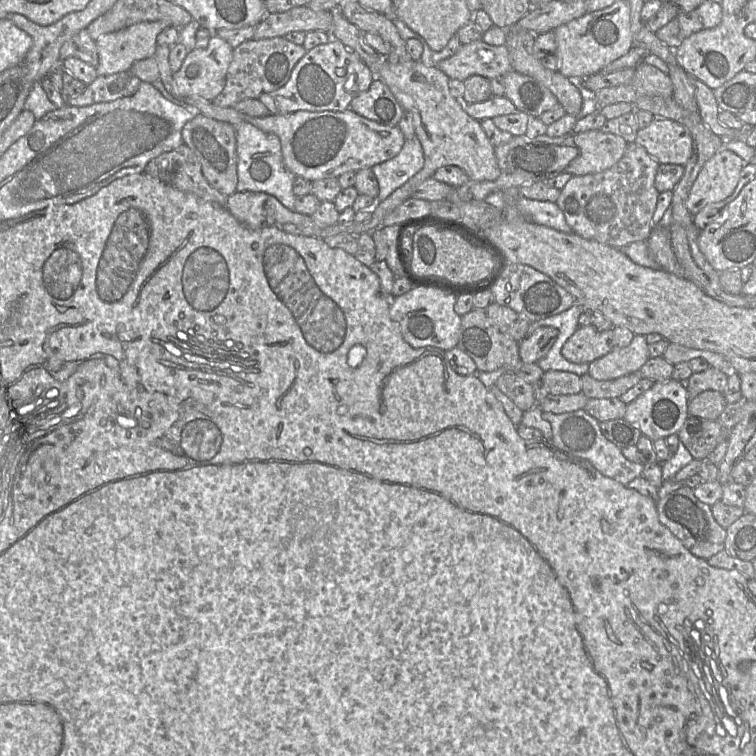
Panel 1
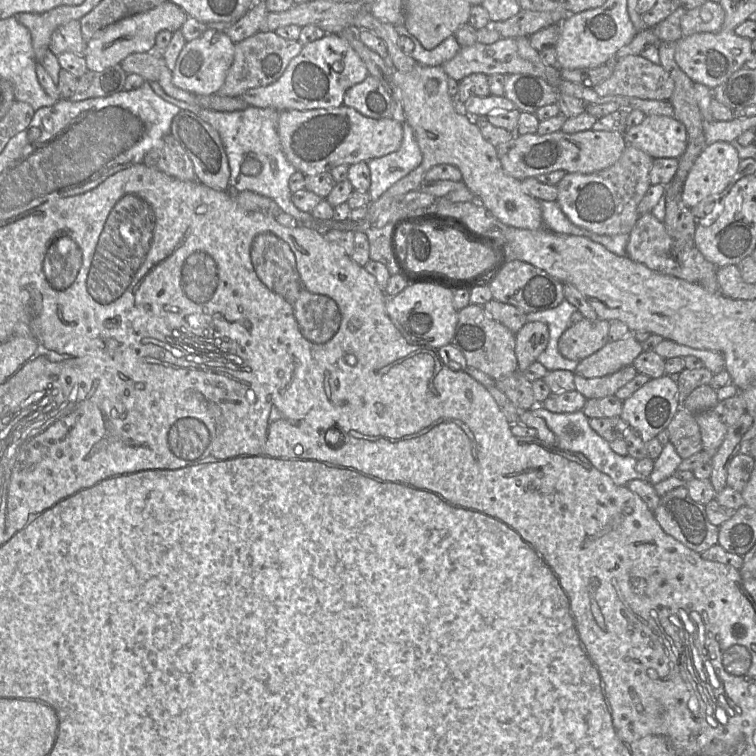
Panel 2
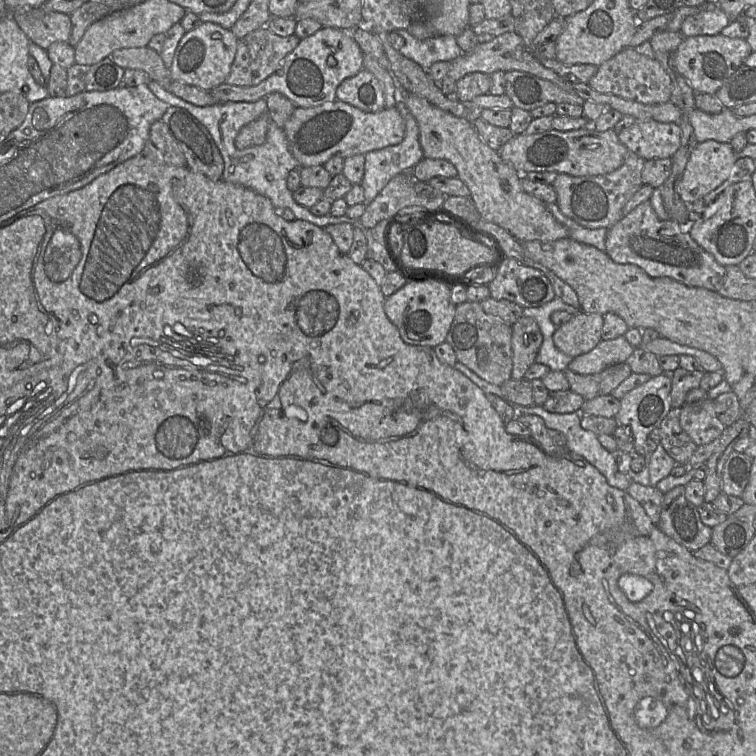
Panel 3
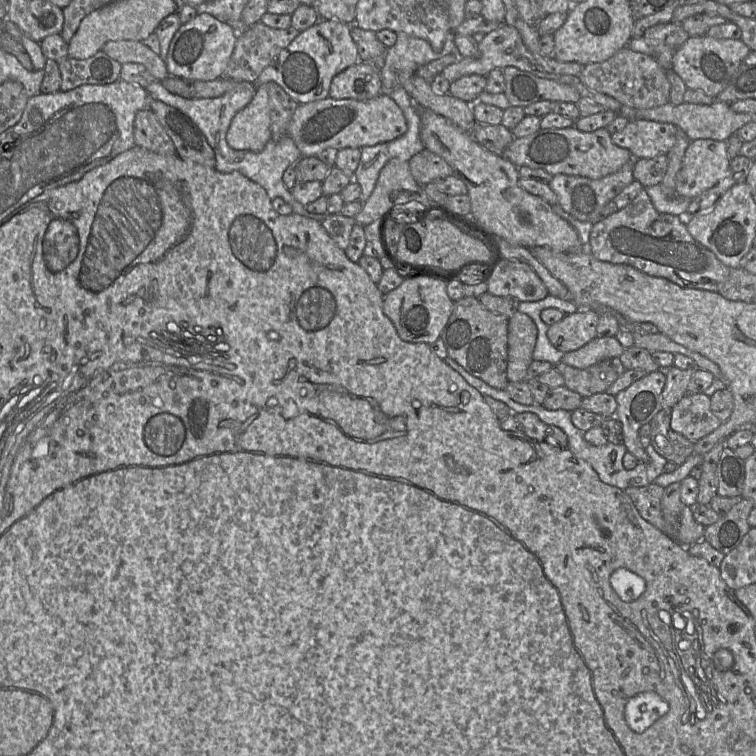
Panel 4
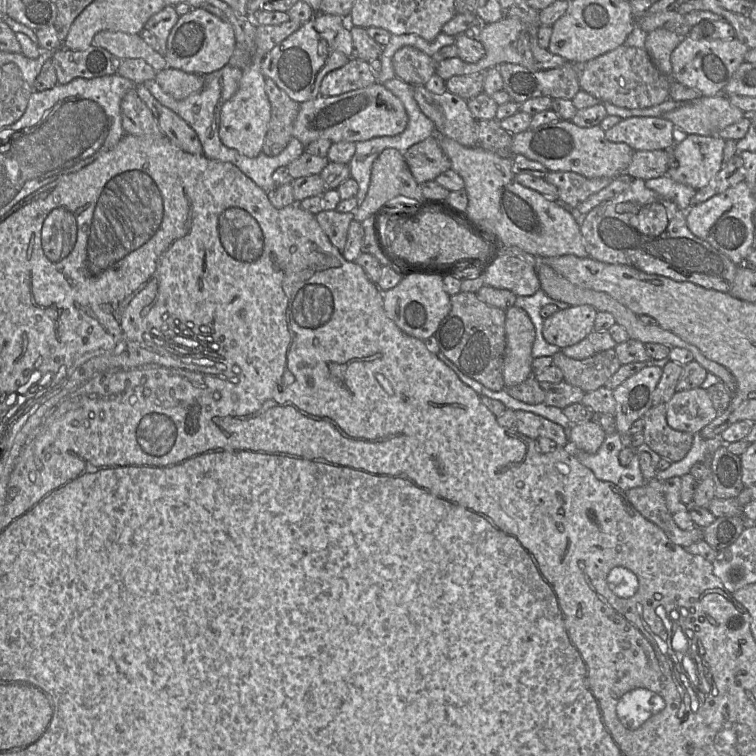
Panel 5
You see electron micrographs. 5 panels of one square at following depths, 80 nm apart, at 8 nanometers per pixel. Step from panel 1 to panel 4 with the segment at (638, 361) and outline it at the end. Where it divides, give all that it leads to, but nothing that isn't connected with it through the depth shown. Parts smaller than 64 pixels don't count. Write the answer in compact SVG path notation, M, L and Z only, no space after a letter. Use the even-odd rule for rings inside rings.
M597 336L583 347L564 353L562 361L569 366L585 369L605 359L620 358L624 350L615 336Z

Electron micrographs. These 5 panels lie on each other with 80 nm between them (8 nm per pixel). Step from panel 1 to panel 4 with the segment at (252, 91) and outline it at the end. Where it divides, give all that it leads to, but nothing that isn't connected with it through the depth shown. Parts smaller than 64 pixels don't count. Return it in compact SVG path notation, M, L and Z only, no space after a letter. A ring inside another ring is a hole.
M259 22L237 35L225 76L234 82L255 83L262 71L272 64L300 32L290 26L275 29Z

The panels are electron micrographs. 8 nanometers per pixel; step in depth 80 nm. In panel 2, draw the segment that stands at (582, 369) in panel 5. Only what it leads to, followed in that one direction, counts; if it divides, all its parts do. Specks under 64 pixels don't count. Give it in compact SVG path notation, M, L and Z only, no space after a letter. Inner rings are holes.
M625 366L615 373L596 378L585 378L574 373L576 391L586 400L613 396L616 392L631 381L638 374L632 366Z

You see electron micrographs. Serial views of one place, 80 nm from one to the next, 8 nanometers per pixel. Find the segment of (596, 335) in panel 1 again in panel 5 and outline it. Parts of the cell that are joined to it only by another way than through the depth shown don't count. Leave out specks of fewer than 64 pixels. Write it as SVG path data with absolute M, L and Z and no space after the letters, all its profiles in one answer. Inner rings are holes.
M590 305L569 306L559 309L543 321L543 337L563 349L575 345L594 329L598 311Z

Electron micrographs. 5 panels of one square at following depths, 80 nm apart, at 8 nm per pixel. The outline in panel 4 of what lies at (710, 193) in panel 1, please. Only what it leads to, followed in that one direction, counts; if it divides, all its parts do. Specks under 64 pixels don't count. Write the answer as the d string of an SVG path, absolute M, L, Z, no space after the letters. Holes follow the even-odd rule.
M697 139L689 143L676 176L676 195L694 198L728 175L727 142Z

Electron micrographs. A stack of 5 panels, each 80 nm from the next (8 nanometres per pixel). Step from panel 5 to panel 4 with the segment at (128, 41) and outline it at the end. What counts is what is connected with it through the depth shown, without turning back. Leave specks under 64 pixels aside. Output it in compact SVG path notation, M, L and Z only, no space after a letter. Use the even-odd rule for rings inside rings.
M109 41L105 43L102 51L120 64L129 62L142 64L158 81L170 76L165 61L141 41Z

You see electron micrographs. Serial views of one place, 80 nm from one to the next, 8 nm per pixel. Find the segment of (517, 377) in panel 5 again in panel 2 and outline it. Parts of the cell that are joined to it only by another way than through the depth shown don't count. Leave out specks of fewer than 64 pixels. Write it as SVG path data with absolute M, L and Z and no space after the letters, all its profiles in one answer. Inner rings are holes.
M527 322L516 334L515 354L518 371L523 372L537 362L549 341L548 326L542 322Z

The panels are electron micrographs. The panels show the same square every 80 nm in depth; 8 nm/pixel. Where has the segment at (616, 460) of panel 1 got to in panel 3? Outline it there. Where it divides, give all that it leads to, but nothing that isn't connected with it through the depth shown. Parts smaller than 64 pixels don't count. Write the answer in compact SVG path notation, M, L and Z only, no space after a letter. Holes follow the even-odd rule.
M541 405L525 406L522 414L537 415L544 421L545 425L553 430L561 432L566 438L566 449L574 455L578 455L587 460L594 466L607 480L608 484L620 490L626 490L632 483L638 483L643 486L650 486L650 476L647 466L640 472L633 472L631 469L631 460L634 454L628 454L619 449L607 451L599 443L597 436L581 427L581 413L573 412L566 414L550 413Z

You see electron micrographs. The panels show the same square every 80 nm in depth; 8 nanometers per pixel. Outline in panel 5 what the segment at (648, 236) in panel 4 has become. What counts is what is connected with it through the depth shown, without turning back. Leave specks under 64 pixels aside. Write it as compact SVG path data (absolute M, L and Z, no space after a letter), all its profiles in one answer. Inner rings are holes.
M635 178L626 190L581 216L579 227L588 255L597 261L628 265L647 274L661 275L674 281L691 282L707 289L729 292L738 265L689 230L686 212L673 201L661 199L657 193L646 187L644 180ZM656 201L664 205L668 217L668 226L660 234L644 233L640 229L637 214L616 211L617 205L625 202L643 207Z

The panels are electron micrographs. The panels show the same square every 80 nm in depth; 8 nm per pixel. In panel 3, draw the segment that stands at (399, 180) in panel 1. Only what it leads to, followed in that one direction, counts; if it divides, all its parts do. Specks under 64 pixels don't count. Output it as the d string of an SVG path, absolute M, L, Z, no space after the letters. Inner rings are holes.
M402 88L396 108L405 121L406 134L401 143L364 155L364 176L360 185L364 191L365 204L369 204L394 176L411 173L413 167L424 158L418 124L403 102Z

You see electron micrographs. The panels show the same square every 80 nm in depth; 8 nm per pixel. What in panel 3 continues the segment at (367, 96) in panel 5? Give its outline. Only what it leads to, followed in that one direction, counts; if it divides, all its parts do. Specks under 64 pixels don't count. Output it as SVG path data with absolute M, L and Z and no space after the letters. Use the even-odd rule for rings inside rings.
M337 99L315 107L296 107L282 129L300 167L324 165L336 155L347 158L394 146L406 134L405 121L396 107L365 112Z

